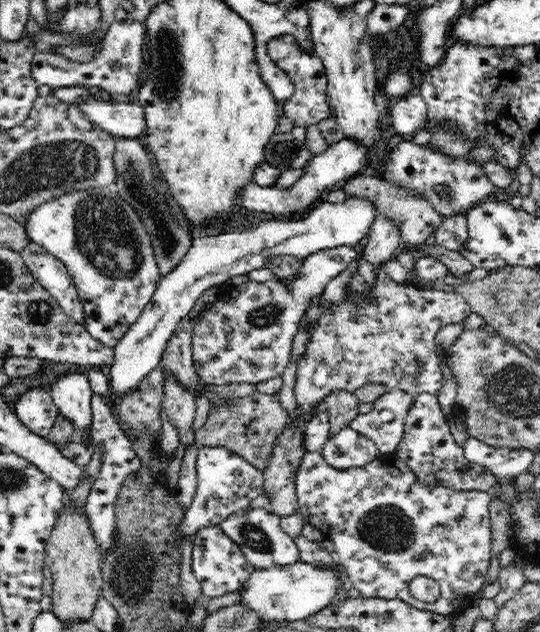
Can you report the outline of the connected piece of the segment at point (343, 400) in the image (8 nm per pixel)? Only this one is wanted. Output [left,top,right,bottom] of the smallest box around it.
[324,391,360,440]

